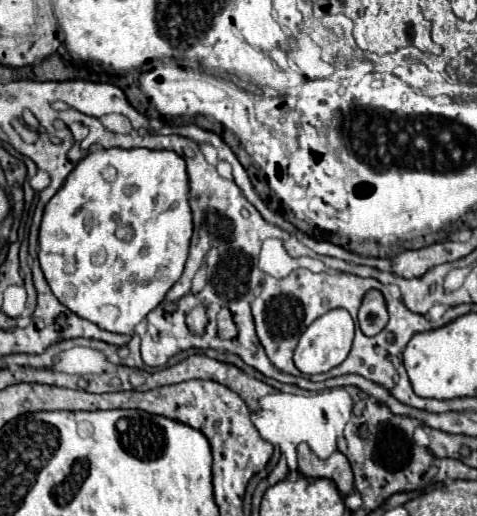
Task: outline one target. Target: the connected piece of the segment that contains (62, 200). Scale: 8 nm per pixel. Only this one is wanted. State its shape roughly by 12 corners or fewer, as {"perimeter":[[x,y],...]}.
{"perimeter":[[85,156],[39,264],[79,318],[131,336],[183,274],[185,160]]}

